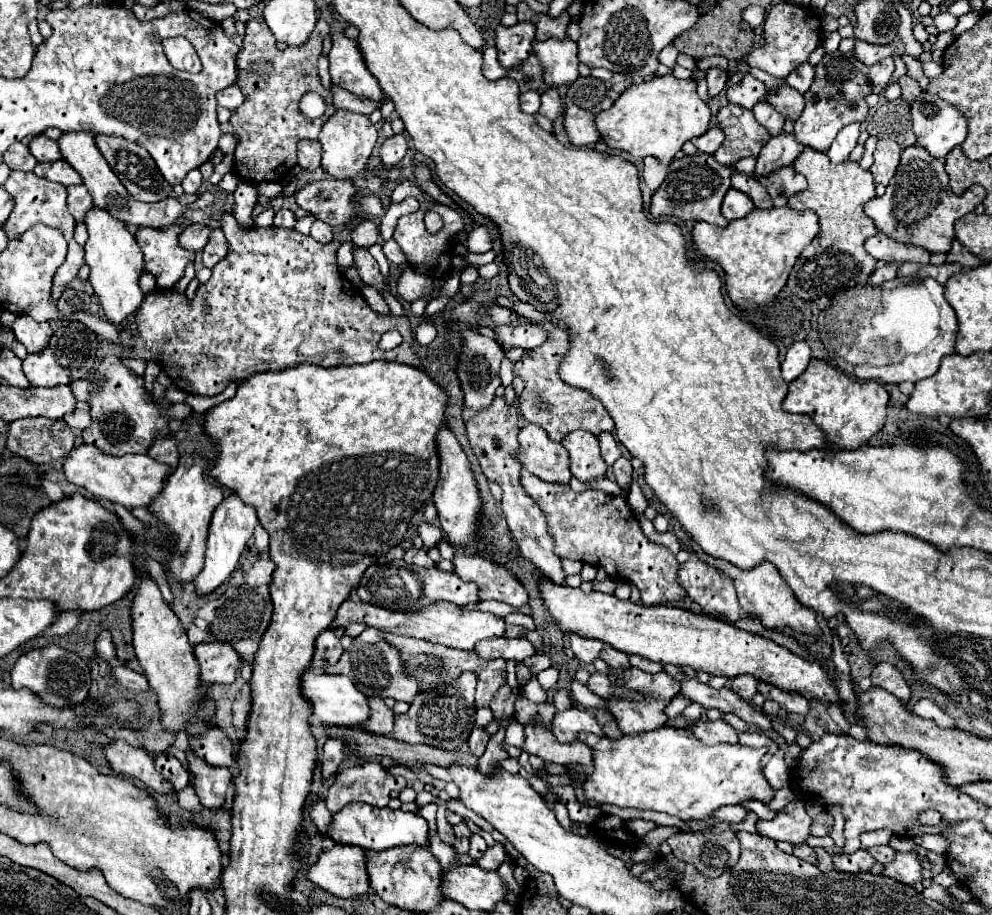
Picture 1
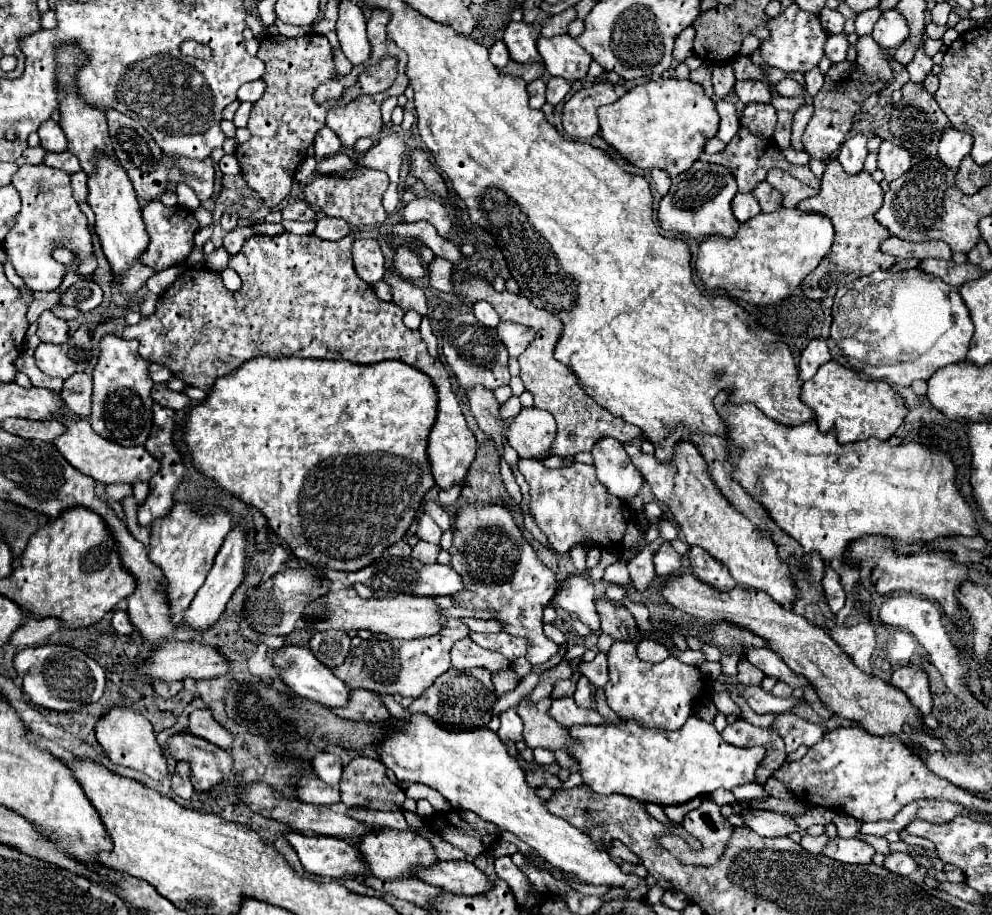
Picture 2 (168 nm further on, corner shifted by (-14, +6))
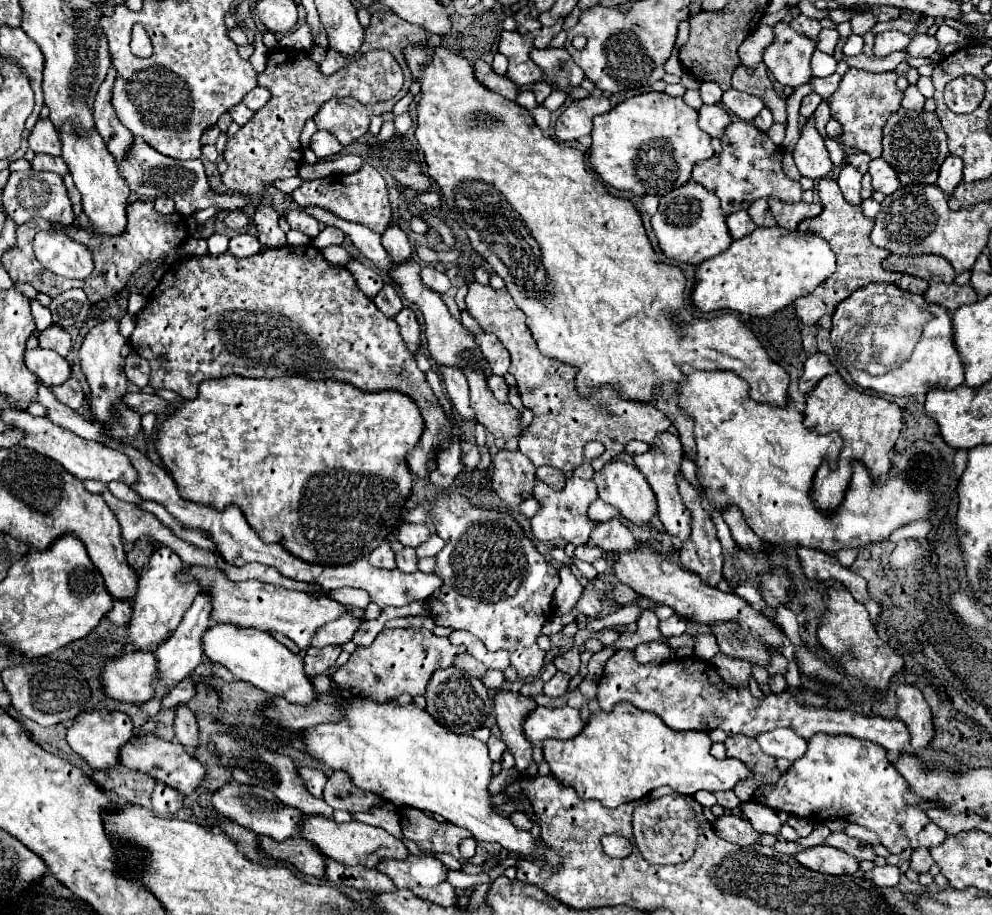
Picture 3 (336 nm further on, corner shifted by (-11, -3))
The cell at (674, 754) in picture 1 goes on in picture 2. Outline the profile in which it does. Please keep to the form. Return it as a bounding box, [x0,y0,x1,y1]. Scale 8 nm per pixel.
[569,716,765,806]

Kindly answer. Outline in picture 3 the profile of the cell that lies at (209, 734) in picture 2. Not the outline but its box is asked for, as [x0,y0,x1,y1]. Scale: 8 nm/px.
[174,705,198,751]

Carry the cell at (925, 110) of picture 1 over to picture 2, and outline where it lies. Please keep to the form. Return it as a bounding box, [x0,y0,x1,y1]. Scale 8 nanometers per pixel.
[939,126,973,170]

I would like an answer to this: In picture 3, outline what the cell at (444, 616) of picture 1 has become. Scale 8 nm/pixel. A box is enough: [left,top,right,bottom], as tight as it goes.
[180,567,346,649]

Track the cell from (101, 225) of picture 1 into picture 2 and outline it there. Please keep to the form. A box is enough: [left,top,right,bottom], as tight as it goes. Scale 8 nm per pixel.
[87,158,155,294]

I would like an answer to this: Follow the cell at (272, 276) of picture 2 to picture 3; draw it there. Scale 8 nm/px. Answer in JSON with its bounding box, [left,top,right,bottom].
[130,247,450,477]

